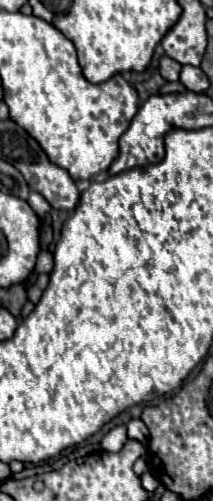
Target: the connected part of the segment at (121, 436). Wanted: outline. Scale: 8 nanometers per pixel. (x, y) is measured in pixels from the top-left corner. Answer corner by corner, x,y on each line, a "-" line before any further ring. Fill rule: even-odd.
121,424
121,426
115,426
113,430
109,430
105,434
105,438
101,440
101,450
119,452
125,442
127,442
127,428

